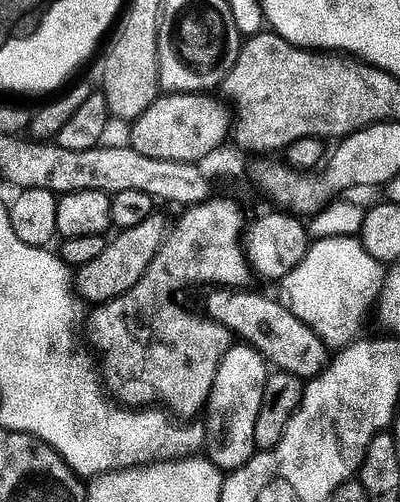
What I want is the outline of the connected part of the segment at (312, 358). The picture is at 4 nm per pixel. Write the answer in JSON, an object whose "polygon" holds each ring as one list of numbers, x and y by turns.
{"polygon":[[214,288,209,291,206,298,205,317,212,322,218,322,228,328,235,339,241,340,245,345,254,347,266,355,269,365,279,371,294,374,300,380,316,378,331,363,332,354,320,336,306,323,298,319,289,307,277,297,269,298,266,294,253,294,250,288]]}

